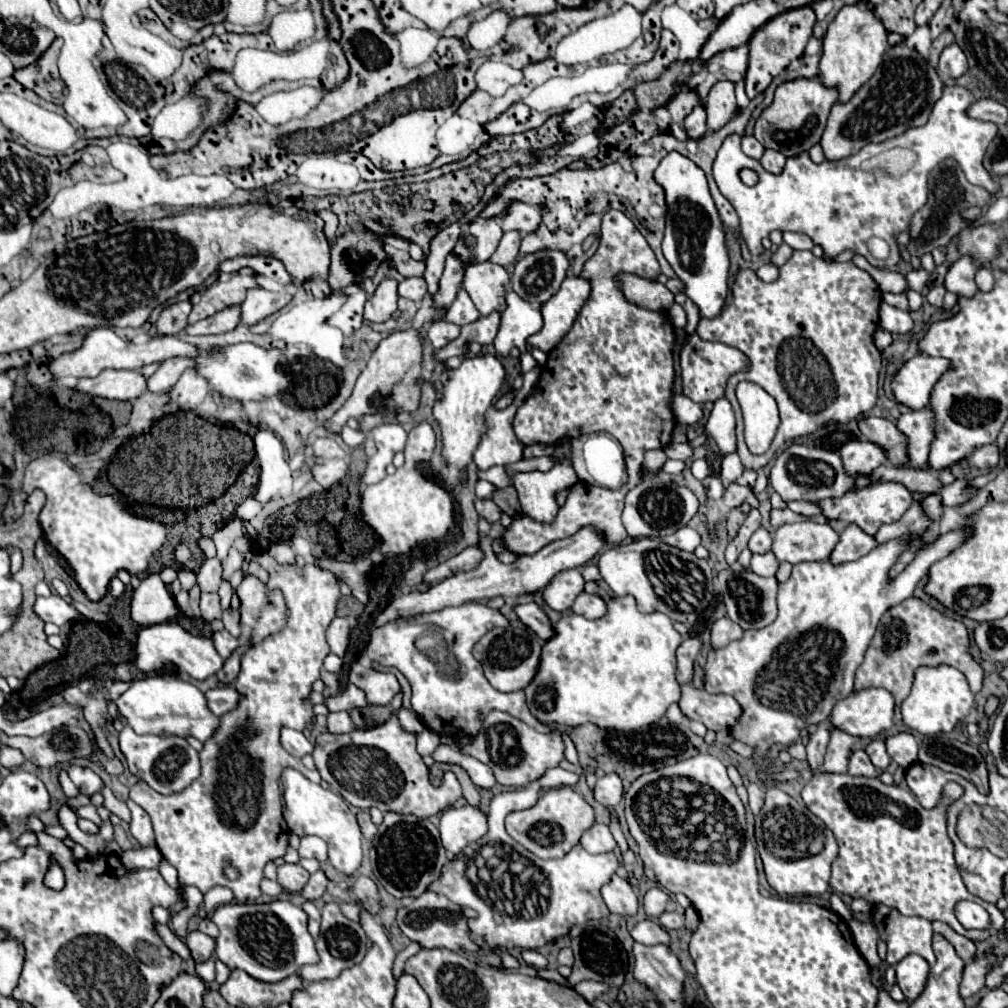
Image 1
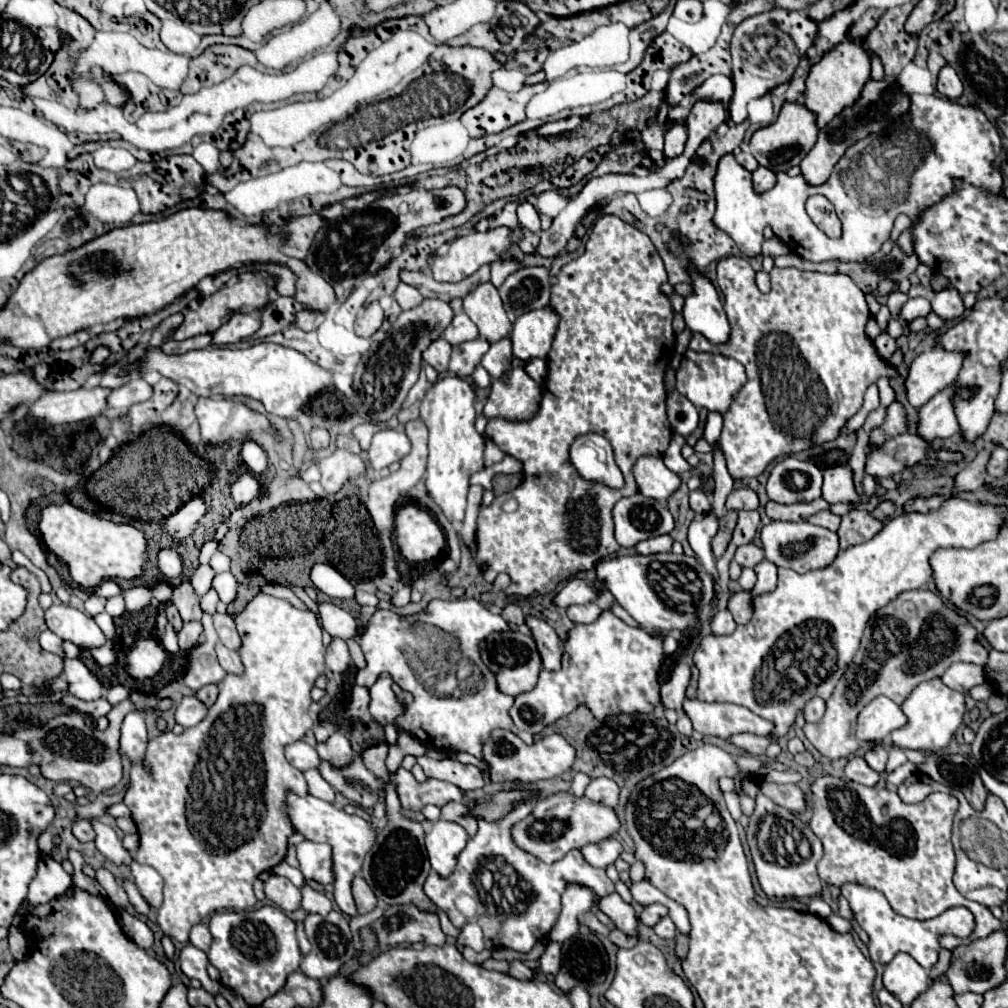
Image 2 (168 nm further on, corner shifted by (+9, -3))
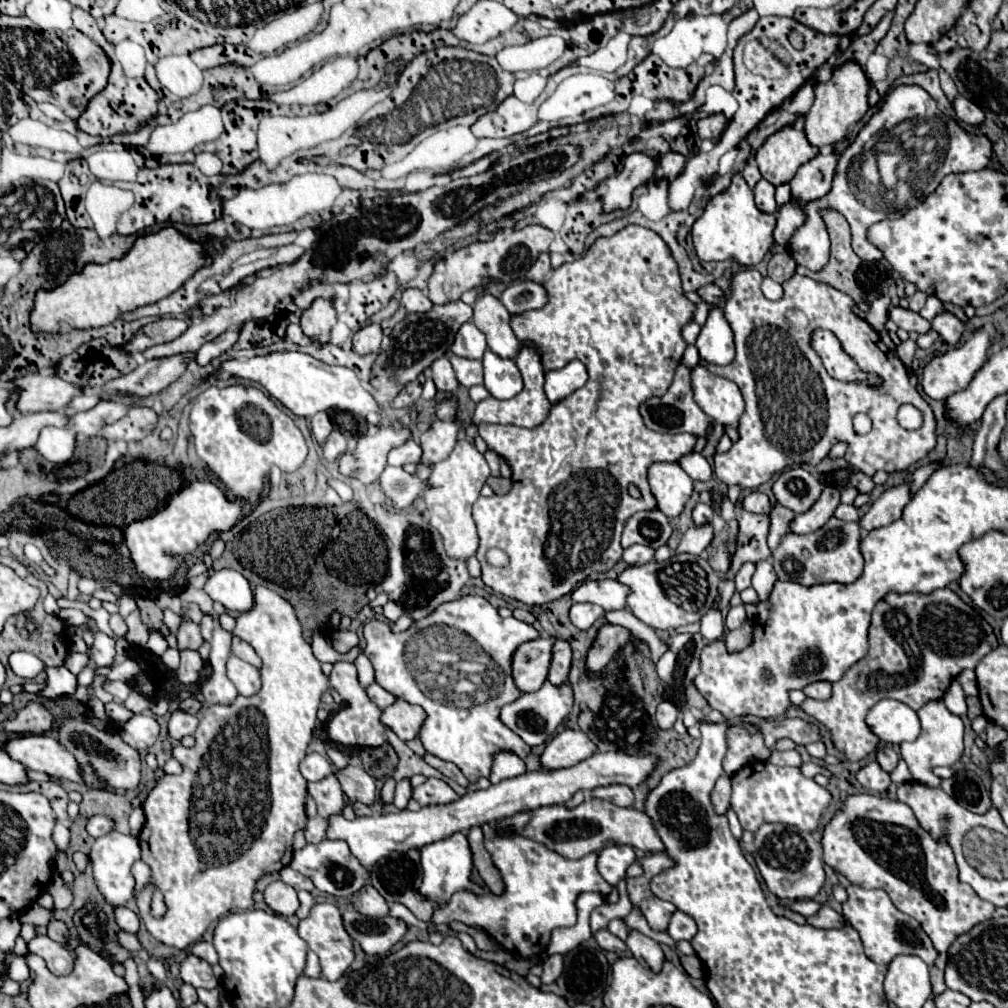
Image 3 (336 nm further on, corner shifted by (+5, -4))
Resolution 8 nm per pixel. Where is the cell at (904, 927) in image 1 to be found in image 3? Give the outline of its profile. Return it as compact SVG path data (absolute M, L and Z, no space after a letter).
M848 886L848 900L842 904L844 918L848 924L860 934L860 940L864 944L864 952L870 960L876 964L890 964L894 956L898 954L916 954L920 956L928 966L932 966L938 958L938 952L932 944L932 940L924 934L920 924L910 918L908 914L900 912L888 894L884 890L866 890L860 886Z

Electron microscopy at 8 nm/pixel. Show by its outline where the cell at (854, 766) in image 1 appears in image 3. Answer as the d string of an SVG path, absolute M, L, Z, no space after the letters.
M876 760L868 762L866 766L862 766L858 770L858 774L856 774L856 780L860 782L862 788L872 790L872 792L884 792L890 786L888 772L884 772Z

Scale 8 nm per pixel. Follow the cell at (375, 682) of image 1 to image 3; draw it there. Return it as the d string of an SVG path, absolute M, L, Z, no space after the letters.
M396 698L396 702L382 710L382 724L392 728L400 740L412 740L418 736L420 722L424 722L426 714L420 706L414 706L402 698Z

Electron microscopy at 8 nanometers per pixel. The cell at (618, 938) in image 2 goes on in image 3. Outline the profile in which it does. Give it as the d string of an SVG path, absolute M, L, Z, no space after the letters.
M608 928L598 930L598 932L594 934L594 938L596 938L596 942L600 944L600 948L604 948L604 950L612 950L612 952L624 952L624 950L626 950L626 944L624 944L618 936L614 936Z

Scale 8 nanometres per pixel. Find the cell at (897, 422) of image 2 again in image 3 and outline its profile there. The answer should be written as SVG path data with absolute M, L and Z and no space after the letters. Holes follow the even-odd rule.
M754 268L738 270L730 280L730 298L726 300L726 306L724 306L724 316L734 330L736 358L728 366L714 366L706 360L700 360L700 364L712 370L712 374L732 378L740 386L742 396L746 400L746 410L738 422L738 436L740 436L738 442L734 442L728 452L714 456L716 478L726 482L728 486L740 484L744 490L752 490L768 482L774 474L782 472L784 468L800 466L800 464L818 464L822 458L828 456L830 448L838 440L848 442L848 450L846 450L848 464L854 466L856 470L862 470L868 476L872 476L878 470L886 470L886 472L906 470L910 464L924 458L936 446L934 414L930 406L920 398L916 388L910 386L906 366L898 358L898 354L890 352L888 346L880 340L878 332L864 318L852 312L856 302L846 292L840 292L824 282L818 282L800 274L794 274L782 286L784 286L784 296L778 302L772 302L764 298L760 290L758 270ZM816 330L830 330L834 336L838 336L842 350L864 372L874 372L880 378L880 384L868 386L864 382L842 382L842 380L832 378L824 370L824 364L820 362L820 356L816 354L816 350L812 350L810 340ZM904 404L912 404L922 412L924 424L918 430L906 430L898 424L896 414L898 414L898 408ZM860 412L872 418L872 430L868 434L856 434L852 428L852 418Z

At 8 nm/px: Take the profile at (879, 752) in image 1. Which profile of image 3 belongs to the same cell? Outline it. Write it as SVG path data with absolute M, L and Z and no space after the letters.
M880 746L876 750L876 762L886 770L886 772L892 772L898 764L898 754L890 748L890 746Z

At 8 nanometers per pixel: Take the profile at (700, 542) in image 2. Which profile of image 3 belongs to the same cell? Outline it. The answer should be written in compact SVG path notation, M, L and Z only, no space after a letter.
M714 604L710 608L710 612L700 620L700 632L708 642L724 636L724 616L722 616L718 604Z

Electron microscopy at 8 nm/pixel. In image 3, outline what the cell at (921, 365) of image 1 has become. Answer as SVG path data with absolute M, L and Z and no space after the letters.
M978 330L978 332L974 332L974 336L972 336L970 340L966 340L964 344L954 346L954 348L950 348L950 350L944 352L944 354L934 356L934 358L926 364L926 368L924 368L924 376L922 376L922 388L924 388L924 392L926 392L930 398L934 398L934 400L946 400L950 394L966 388L966 386L970 384L972 376L974 376L974 374L982 368L982 364L988 360L988 350L990 350L990 346L992 346L990 336L988 336L986 332L982 332L982 330Z

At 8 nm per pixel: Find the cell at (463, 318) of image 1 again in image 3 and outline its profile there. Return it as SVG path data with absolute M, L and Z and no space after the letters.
M468 320L460 326L454 344L450 346L450 350L458 356L464 358L482 358L484 350L486 350L486 338L484 334Z

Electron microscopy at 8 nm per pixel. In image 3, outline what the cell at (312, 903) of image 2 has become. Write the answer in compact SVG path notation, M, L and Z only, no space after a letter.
M298 892L298 898L300 898L300 908L296 912L298 918L306 918L312 910L312 906L316 904L316 898L310 894L310 892Z

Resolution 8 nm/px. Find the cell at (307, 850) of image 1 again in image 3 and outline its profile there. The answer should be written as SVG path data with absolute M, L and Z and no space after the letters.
M322 840L320 844L306 844L302 850L294 852L290 866L310 878L320 892L332 894L336 898L352 896L368 880L368 870L360 866L360 862L356 862L356 858L348 852L348 844L342 840Z

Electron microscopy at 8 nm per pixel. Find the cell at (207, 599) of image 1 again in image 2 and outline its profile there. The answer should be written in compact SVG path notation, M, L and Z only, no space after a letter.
M186 623L178 633L178 645L182 651L190 651L202 633L202 623Z

